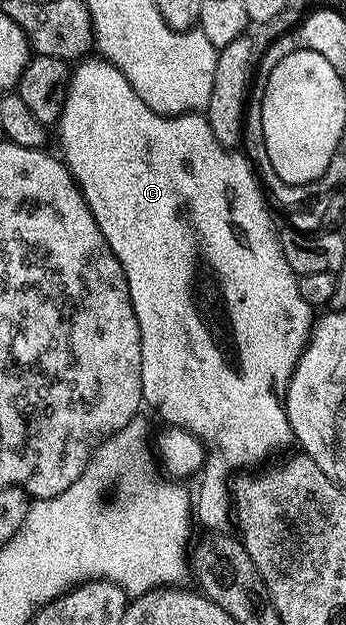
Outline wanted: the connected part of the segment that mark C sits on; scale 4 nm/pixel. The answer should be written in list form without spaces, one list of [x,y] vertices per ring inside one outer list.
[[[90,55],[79,60],[75,64],[78,66],[75,69],[73,66],[69,74],[66,98],[62,101],[62,114],[58,116],[56,122],[58,145],[62,148],[60,157],[66,168],[70,170],[70,174],[74,176],[74,184],[84,195],[108,247],[112,247],[112,255],[116,255],[116,259],[122,264],[124,279],[128,279],[128,295],[132,299],[132,311],[136,311],[136,323],[140,323],[143,402],[147,406],[151,405],[166,420],[167,426],[179,427],[195,433],[208,446],[206,463],[202,466],[200,474],[202,486],[199,487],[198,493],[196,489],[197,524],[199,521],[206,531],[226,531],[232,525],[232,489],[228,484],[228,478],[243,467],[254,467],[246,465],[254,465],[257,461],[264,460],[269,453],[276,452],[281,445],[291,444],[292,434],[286,414],[286,388],[292,379],[296,363],[310,339],[316,313],[311,306],[303,302],[298,290],[296,274],[284,259],[279,226],[274,226],[274,221],[266,210],[268,197],[250,158],[222,145],[212,131],[209,118],[201,112],[191,111],[173,115],[157,113],[152,107],[148,107],[148,103],[144,103],[144,99],[140,99],[140,95],[136,93],[125,75],[118,70],[118,66],[101,56],[94,56]]]

